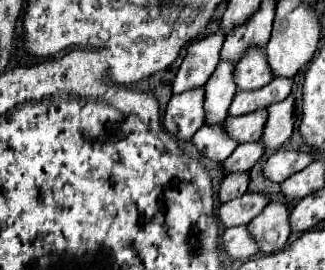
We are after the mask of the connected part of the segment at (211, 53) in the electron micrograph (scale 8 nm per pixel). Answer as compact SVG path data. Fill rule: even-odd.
M216 30L214 34L194 40L188 46L182 66L174 80L174 94L180 94L184 90L206 84L206 80L214 72L216 64L220 62L222 42L224 42L224 34L220 30Z

